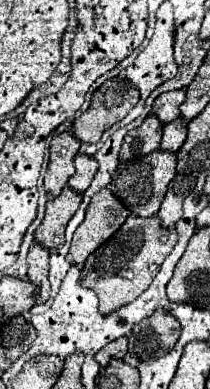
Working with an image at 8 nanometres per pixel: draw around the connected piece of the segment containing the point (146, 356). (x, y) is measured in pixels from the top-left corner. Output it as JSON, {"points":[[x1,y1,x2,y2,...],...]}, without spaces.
{"points":[[155,310,149,318,137,322,129,336,129,354,141,362,165,356,177,342,181,324,169,310]]}

